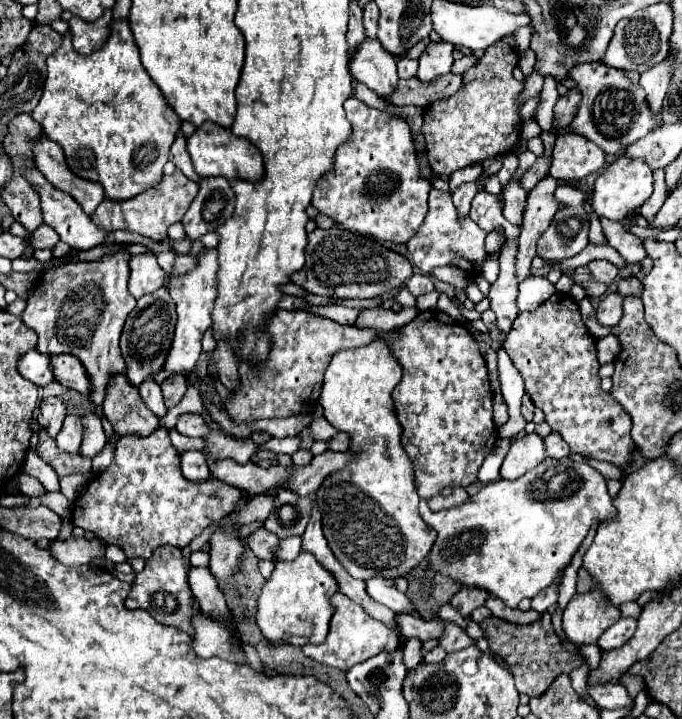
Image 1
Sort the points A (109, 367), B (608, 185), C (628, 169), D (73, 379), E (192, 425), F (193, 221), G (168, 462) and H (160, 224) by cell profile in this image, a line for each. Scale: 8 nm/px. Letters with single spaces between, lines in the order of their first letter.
A
B C
D
E
F
G
H

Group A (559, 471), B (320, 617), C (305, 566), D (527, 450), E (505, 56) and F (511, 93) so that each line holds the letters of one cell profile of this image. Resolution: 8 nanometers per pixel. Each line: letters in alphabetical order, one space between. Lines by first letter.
A
B C
D
E F

